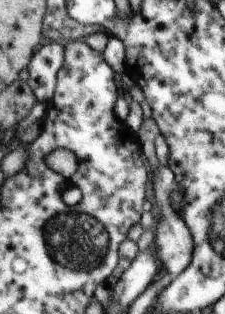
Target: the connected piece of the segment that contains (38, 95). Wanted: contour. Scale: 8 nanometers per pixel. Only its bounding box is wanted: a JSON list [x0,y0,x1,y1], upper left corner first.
[26,42,63,102]

